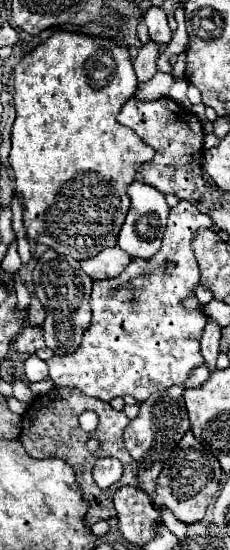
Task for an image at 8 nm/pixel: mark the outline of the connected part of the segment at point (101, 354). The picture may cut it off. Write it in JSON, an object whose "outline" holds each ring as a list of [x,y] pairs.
{"outline":[[[180,201],[170,209],[164,229],[162,247],[150,259],[132,259],[130,265],[116,277],[98,279],[92,287],[92,323],[86,329],[80,347],[70,355],[53,355],[46,361],[54,387],[78,389],[88,397],[112,401],[114,397],[132,395],[136,401],[146,401],[152,393],[164,391],[186,381],[190,369],[204,363],[200,357],[200,337],[206,325],[206,315],[200,309],[186,309],[184,299],[194,297],[194,287],[200,285],[200,269],[194,257],[192,239],[202,227],[212,227],[214,221],[200,213],[190,201]]]}

